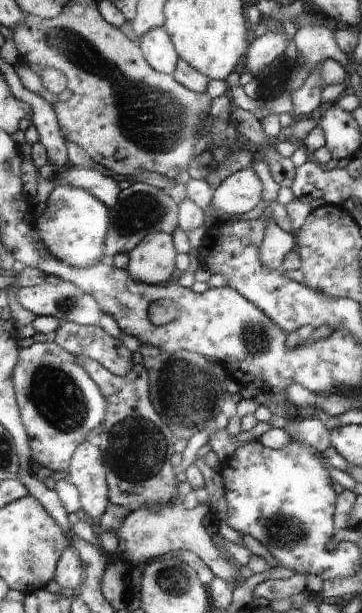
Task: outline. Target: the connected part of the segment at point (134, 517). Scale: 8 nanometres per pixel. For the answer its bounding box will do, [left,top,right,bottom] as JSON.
[117,503,245,591]

